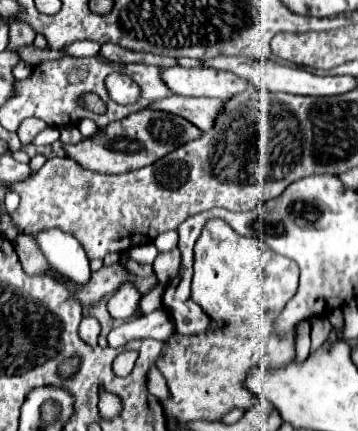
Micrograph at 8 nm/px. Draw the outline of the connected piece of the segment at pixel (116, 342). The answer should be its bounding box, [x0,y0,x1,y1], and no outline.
[108,310,174,348]

